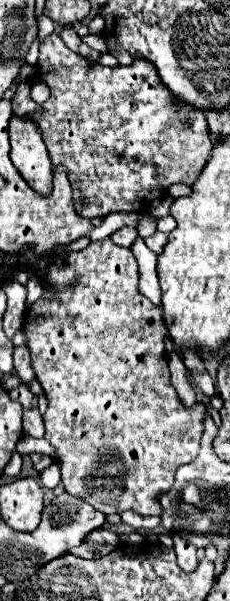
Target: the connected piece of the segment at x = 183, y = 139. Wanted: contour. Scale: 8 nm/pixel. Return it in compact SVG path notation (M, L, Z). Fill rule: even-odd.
M54 32L54 34L50 34L40 44L40 58L38 58L38 66L36 66L36 72L34 72L32 78L38 78L38 80L46 82L52 88L52 94L44 102L44 106L42 106L44 112L42 114L34 112L34 114L28 114L28 116L38 122L42 138L44 138L44 144L46 144L46 148L50 152L52 164L66 164L68 166L68 180L70 180L72 190L74 190L74 206L76 206L76 212L80 216L84 216L84 218L108 216L110 212L136 212L136 214L148 212L154 200L160 200L162 196L166 196L166 190L168 190L170 184L184 182L184 184L192 186L194 180L198 178L200 170L204 168L208 156L210 156L210 150L212 150L212 132L208 128L208 122L206 122L206 116L204 116L204 108L190 108L190 104L176 102L174 94L162 84L162 80L160 80L154 64L150 64L148 60L134 60L134 64L130 64L130 66L108 68L108 66L102 66L98 62L88 62L80 54L72 52L70 48L66 48L66 44Z

